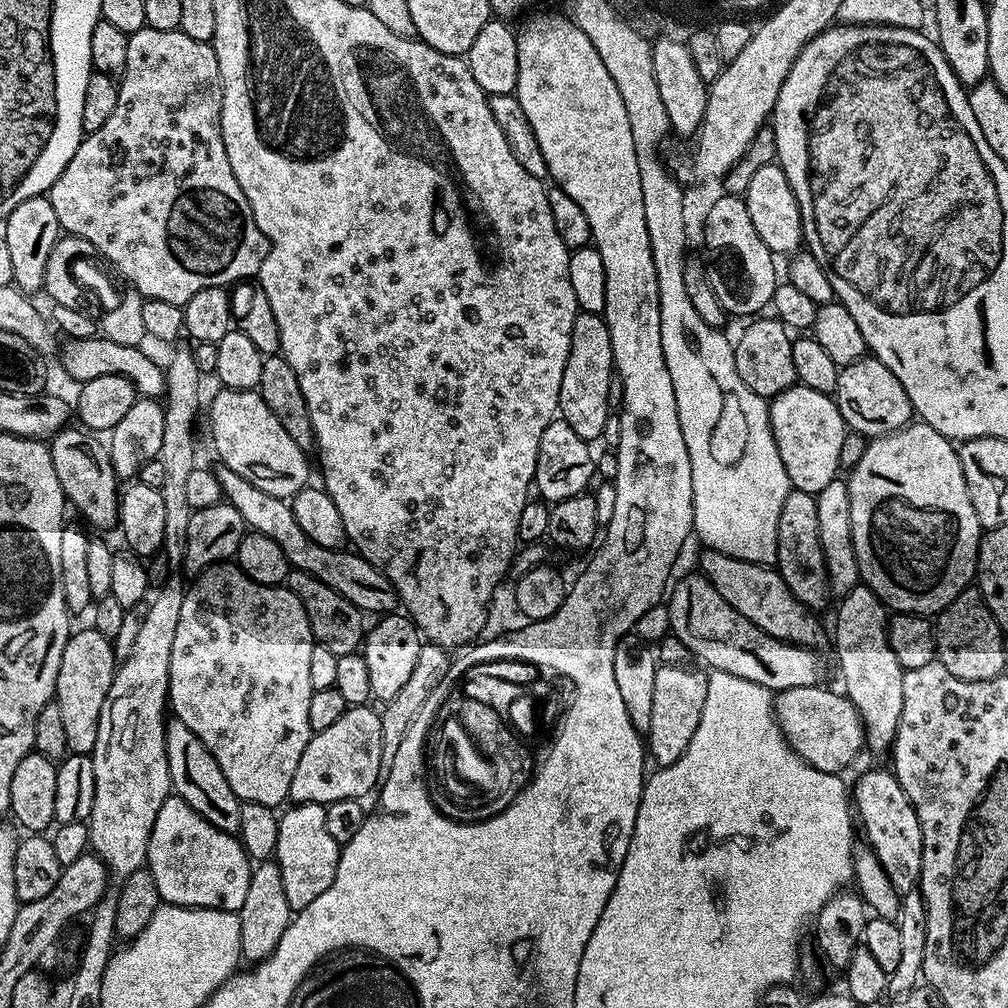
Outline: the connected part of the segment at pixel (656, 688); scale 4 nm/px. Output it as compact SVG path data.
M665 664L656 669L653 685L653 707L650 713L650 730L646 733L646 748L649 757L656 760L657 767L673 765L686 752L690 739L698 728L702 708L706 702L706 686L708 675L705 669L695 666L690 668L688 664Z

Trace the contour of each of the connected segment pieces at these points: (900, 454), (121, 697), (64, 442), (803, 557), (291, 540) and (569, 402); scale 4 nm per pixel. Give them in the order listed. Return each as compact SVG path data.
M909 422L897 432L890 432L885 436L878 436L868 440L866 450L856 460L856 464L847 473L846 483L850 494L850 534L854 538L854 554L858 558L860 579L878 594L878 598L889 609L900 614L939 614L943 612L954 598L958 598L973 583L976 575L976 559L980 553L982 529L978 516L974 512L970 490L967 489L966 476L963 474L962 462L954 447L953 441L947 440L938 430L923 422Z
M169 575L164 581L160 592L156 597L151 597L150 603L147 605L148 613L145 611L142 616L142 630L138 630L138 638L134 642L134 650L130 650L130 658L119 661L116 672L112 675L112 685L106 694L106 702L102 706L102 714L98 722L98 730L95 733L96 741L94 742L94 750L90 753L92 757L92 765L94 766L94 806L90 810L87 818L88 826L88 843L91 851L100 858L104 863L107 871L117 876L117 881L122 882L130 874L134 874L134 870L145 867L148 859L148 843L150 842L150 830L154 830L154 818L158 818L158 810L162 810L162 802L166 802L172 792L172 783L170 782L170 766L166 766L166 713L169 711L168 702L168 679L170 678L170 646L174 646L174 630L178 630L178 614L182 614L182 602L186 591L186 580L183 575Z
M65 426L61 428L58 432L55 433L51 440L49 441L49 448L51 450L51 461L54 465L54 472L58 477L59 485L62 486L63 492L65 494L65 499L69 502L69 505L72 505L78 510L79 514L84 516L85 520L92 526L96 528L110 528L112 529L119 523L119 493L120 493L120 480L116 475L115 470L113 469L112 460L109 457L108 449L105 446L104 442L100 442L100 438L81 427L75 426L76 428L72 428L73 426Z
M793 488L782 502L778 514L778 542L776 543L776 563L780 577L790 586L794 598L808 608L820 610L830 597L828 586L828 565L824 562L824 551L820 541L820 523L816 496Z
M217 467L215 474L221 493L226 497L227 503L232 504L238 514L242 514L245 525L251 531L270 538L270 542L278 542L278 550L286 554L289 565L295 571L314 574L314 578L326 582L330 590L338 590L342 598L354 602L354 606L358 606L365 614L388 614L395 609L392 607L397 607L398 597L386 574L382 574L369 560L365 560L355 551L318 546L318 542L314 542L314 538L310 538L302 531L302 526L298 526L288 500L266 494L266 490L254 486L254 482L246 482L242 474L234 474L234 470L229 468Z
M577 311L570 338L570 354L566 358L566 370L562 374L559 415L562 420L564 416L563 423L570 430L574 430L578 438L595 442L596 439L599 441L603 437L604 429L610 424L608 395L612 392L612 384L614 388L610 330L603 315Z

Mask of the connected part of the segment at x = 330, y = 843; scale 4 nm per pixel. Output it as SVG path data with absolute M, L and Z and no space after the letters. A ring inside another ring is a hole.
M292 804L284 809L286 809L285 812L279 813L278 846L274 859L276 865L282 870L282 886L286 886L286 902L290 902L293 913L297 913L306 906L310 906L310 902L314 902L314 898L318 898L318 894L330 890L330 886L334 882L334 874L338 870L342 846L338 842L334 842L334 837L326 831L325 805Z

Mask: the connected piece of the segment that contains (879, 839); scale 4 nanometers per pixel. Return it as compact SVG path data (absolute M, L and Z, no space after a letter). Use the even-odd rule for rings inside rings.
M872 768L862 773L856 780L856 788L854 784L854 808L858 813L858 824L864 827L863 839L874 850L888 876L916 878L922 866L922 826L918 826L918 814L910 798L906 798L895 772L884 768Z

